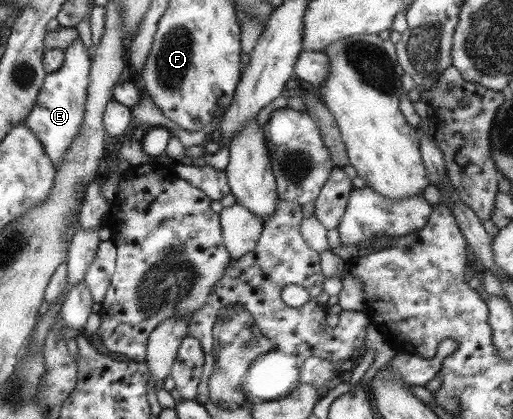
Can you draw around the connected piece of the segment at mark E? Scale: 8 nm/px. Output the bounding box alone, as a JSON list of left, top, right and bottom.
[24,38,91,169]

